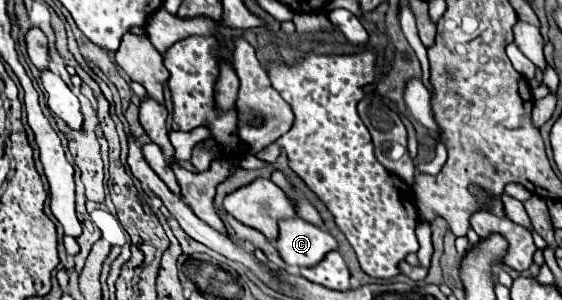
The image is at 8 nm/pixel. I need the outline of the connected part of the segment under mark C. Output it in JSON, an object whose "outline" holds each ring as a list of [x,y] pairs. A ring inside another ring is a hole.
{"outline":[[[293,218],[279,222],[279,236],[275,240],[275,248],[285,260],[285,264],[303,268],[319,264],[327,252],[337,250],[337,240],[329,232],[301,218]]]}

